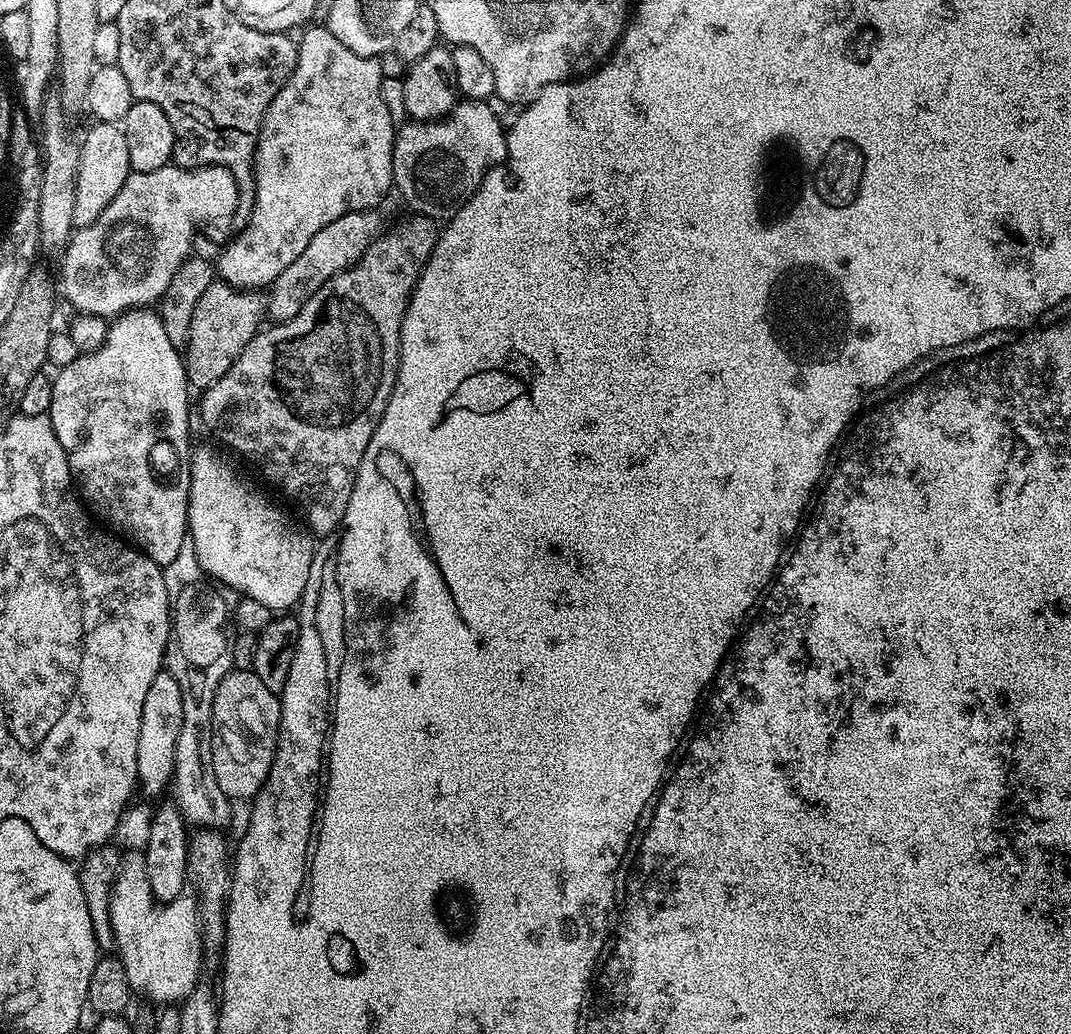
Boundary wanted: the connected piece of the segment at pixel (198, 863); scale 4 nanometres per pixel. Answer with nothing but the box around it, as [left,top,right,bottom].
[188,830,232,957]

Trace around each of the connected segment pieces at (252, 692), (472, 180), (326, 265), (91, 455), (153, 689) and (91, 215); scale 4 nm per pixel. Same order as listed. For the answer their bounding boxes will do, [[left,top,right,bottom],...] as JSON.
[[212,671,280,802],[392,99,506,222],[266,210,382,321],[46,308,192,565],[136,670,182,796],[74,123,130,228]]

